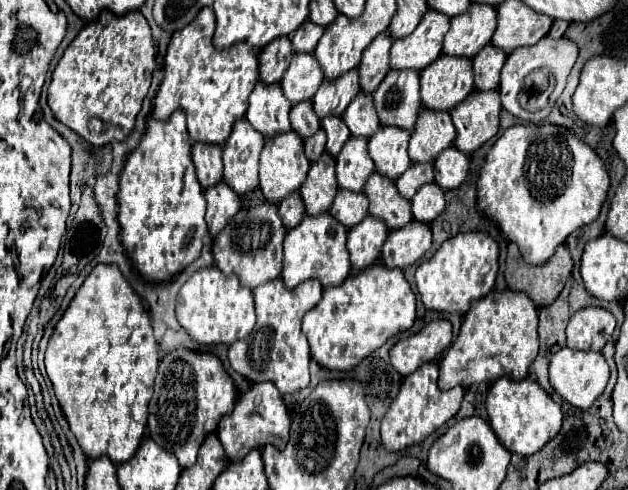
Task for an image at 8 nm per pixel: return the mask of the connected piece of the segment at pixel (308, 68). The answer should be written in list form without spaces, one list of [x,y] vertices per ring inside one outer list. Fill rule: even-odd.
[[[293,54],[291,66],[281,78],[281,90],[285,98],[295,106],[299,102],[309,102],[323,82],[323,72],[313,54]]]

